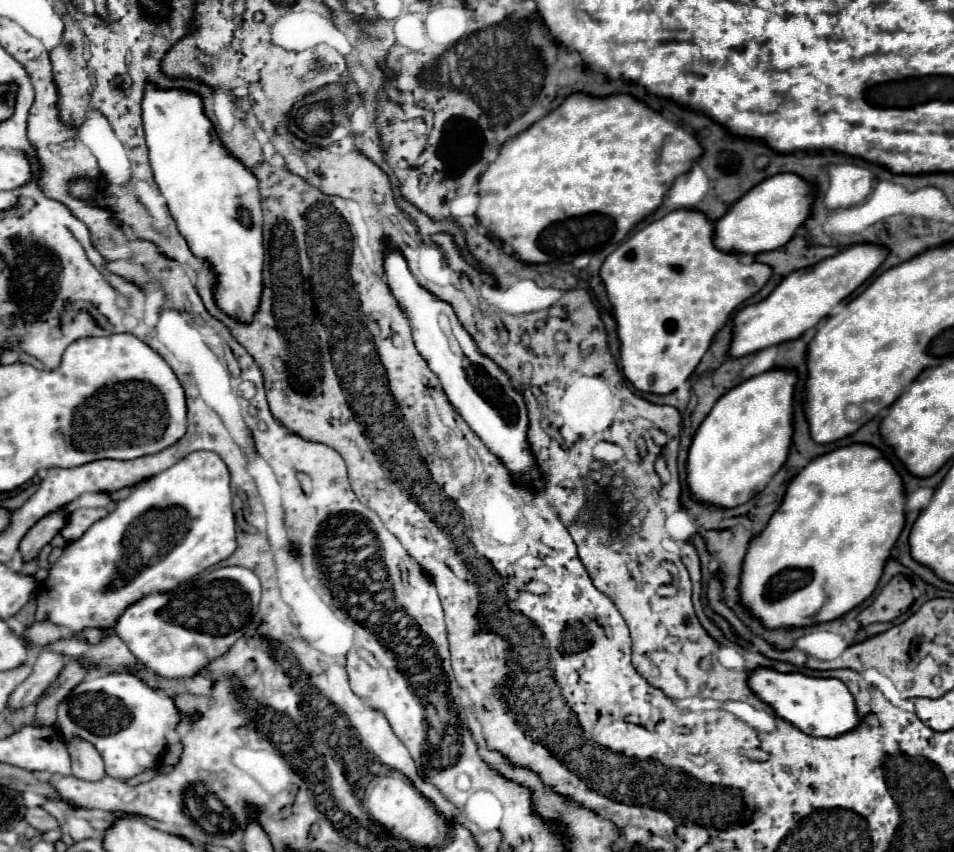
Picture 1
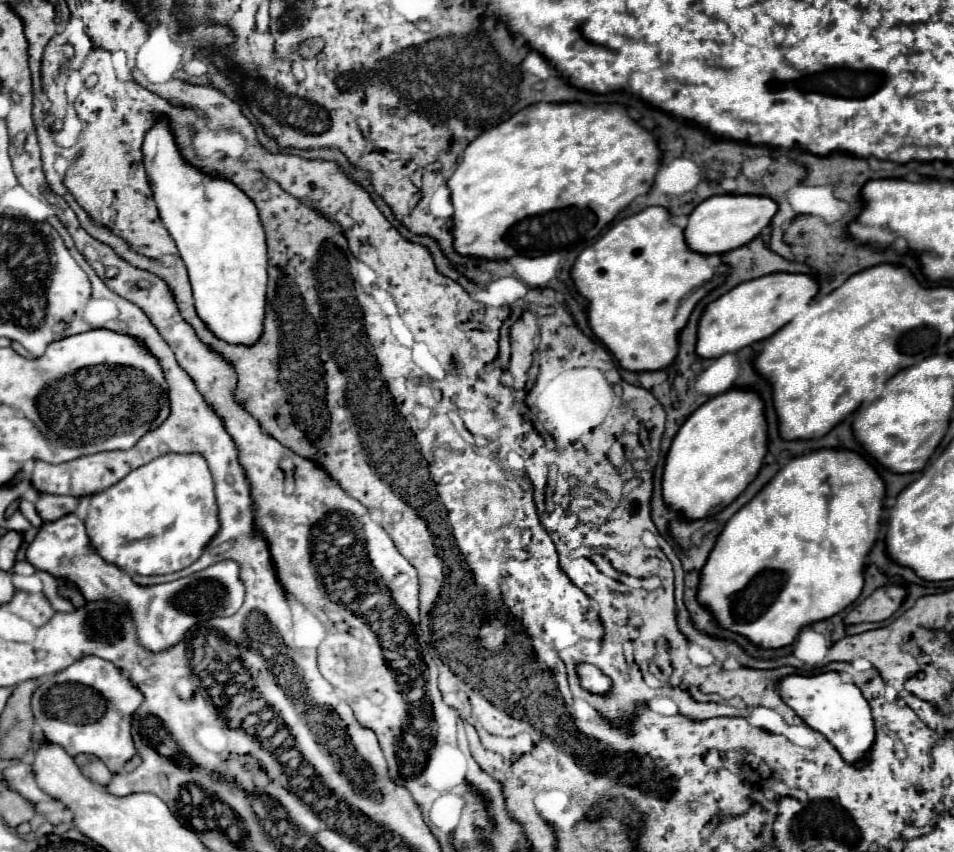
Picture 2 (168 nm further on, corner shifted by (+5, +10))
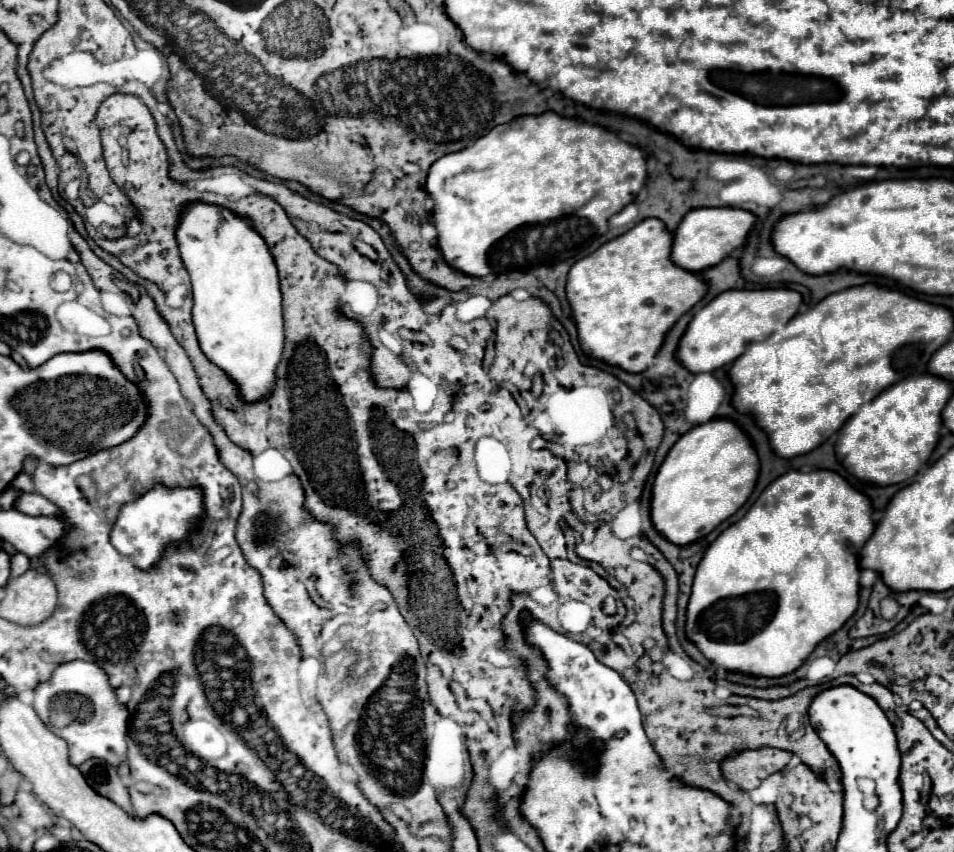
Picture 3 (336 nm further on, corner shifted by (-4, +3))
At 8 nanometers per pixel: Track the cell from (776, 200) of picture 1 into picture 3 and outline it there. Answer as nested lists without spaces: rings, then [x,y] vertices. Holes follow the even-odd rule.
[[[691,209],[679,223],[679,227],[673,233],[673,247],[669,259],[691,273],[701,273],[703,269],[709,269],[717,263],[721,263],[727,255],[731,255],[735,249],[739,249],[745,243],[745,237],[749,229],[753,227],[755,217],[749,211],[743,209]]]

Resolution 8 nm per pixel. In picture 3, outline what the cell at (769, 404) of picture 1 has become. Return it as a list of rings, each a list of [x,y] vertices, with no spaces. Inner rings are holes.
[[[711,419],[687,431],[671,447],[651,487],[651,521],[673,545],[691,545],[731,517],[751,495],[759,475],[757,453],[729,419]]]

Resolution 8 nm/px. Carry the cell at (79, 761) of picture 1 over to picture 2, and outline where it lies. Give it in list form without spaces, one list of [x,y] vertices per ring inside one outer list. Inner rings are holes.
[[[78,754],[78,756],[74,758],[74,762],[78,764],[80,772],[82,772],[86,778],[90,778],[92,782],[96,782],[96,784],[100,784],[100,786],[106,786],[106,782],[110,782],[110,778],[112,778],[112,772],[110,772],[110,770],[106,768],[106,764],[104,764],[100,758],[96,758],[96,756]]]

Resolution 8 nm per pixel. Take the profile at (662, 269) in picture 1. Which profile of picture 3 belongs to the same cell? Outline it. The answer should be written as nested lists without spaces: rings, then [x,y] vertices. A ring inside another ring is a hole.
[[[645,219],[625,235],[607,241],[595,253],[579,259],[571,267],[565,291],[577,325],[579,345],[585,355],[605,361],[613,367],[621,367],[629,373],[641,373],[651,363],[651,357],[655,357],[655,349],[659,349],[659,341],[663,341],[663,333],[671,329],[675,317],[681,317],[705,297],[707,285],[703,279],[697,273],[685,271],[669,261],[671,243],[673,235],[665,229],[663,221]]]

